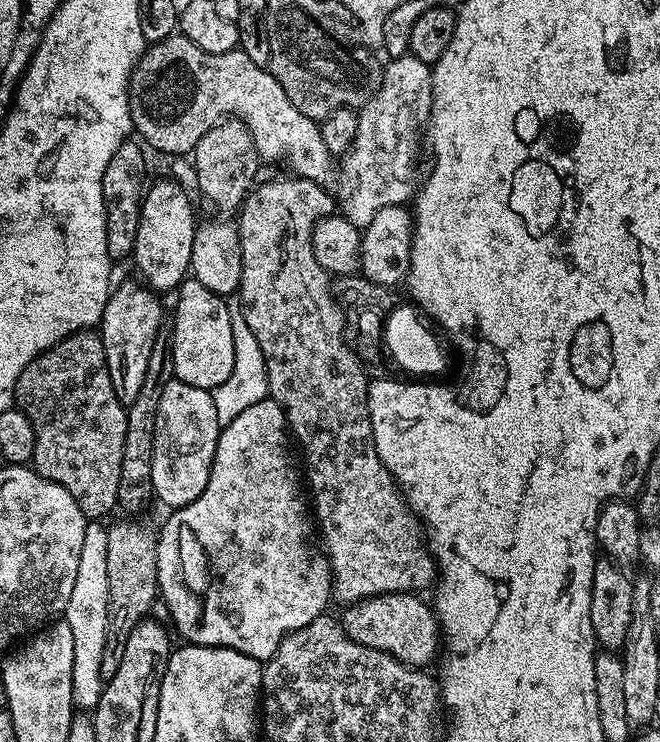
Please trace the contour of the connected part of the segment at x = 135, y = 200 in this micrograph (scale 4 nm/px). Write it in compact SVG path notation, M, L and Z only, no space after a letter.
M135 139L125 140L114 152L114 158L110 158L110 163L106 166L106 174L102 174L102 198L108 215L106 218L106 250L113 262L120 262L124 259L127 261L131 257L134 242L138 238L140 211L144 201L146 181L149 179L148 164L144 161L143 151L145 152L145 149Z

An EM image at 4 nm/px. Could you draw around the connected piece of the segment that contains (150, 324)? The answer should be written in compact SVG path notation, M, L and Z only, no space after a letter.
M124 280L120 285L117 283L109 291L106 310L98 325L106 350L110 382L114 382L114 394L118 394L125 406L132 404L134 398L138 398L138 390L142 390L142 382L146 378L146 365L150 362L150 350L154 350L156 335L162 331L163 324L160 323L164 320L161 297L147 284L133 280Z

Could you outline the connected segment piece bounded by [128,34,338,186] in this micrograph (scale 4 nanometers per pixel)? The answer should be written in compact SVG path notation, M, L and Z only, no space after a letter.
M179 34L151 45L132 69L128 105L135 135L149 149L169 152L169 157L195 153L206 130L219 120L235 118L250 130L261 161L281 160L293 177L321 186L337 179L334 158L322 142L320 124L303 116L286 98L286 90L278 86L271 71L254 66L242 51L206 54Z

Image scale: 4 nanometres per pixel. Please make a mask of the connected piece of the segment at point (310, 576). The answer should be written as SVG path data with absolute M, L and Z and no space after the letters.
M272 399L254 402L254 406L246 406L234 422L223 425L218 438L218 446L214 454L214 462L210 470L210 478L206 482L206 490L198 494L194 502L185 508L175 509L172 516L161 528L158 528L156 537L156 574L158 576L158 596L168 607L176 628L185 636L188 644L201 644L204 648L233 648L242 654L258 661L269 660L278 650L278 646L290 632L314 622L314 618L325 615L328 600L333 599L332 594L332 565L323 551L312 549L312 536L314 540L314 520L310 515L310 504L306 499L305 489L302 487L302 476L294 465L288 461L288 452L284 449L284 439L289 439L290 429L288 420L284 417L282 406Z

